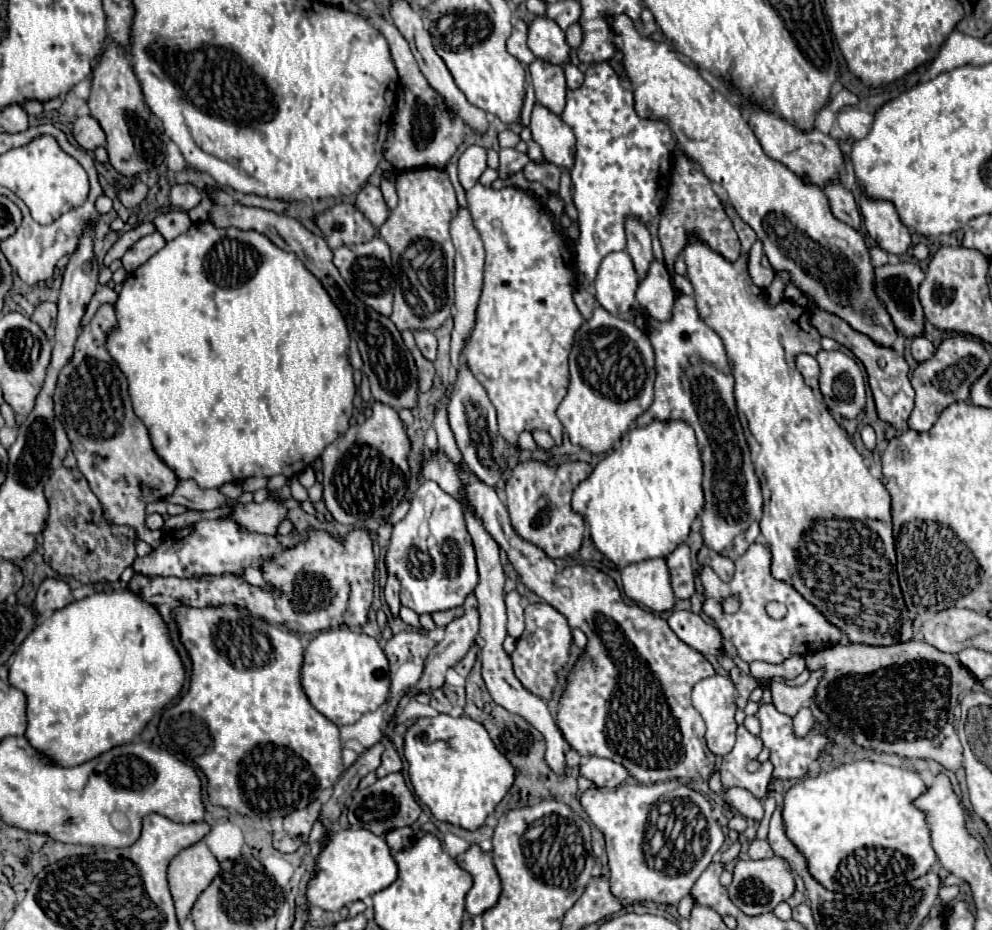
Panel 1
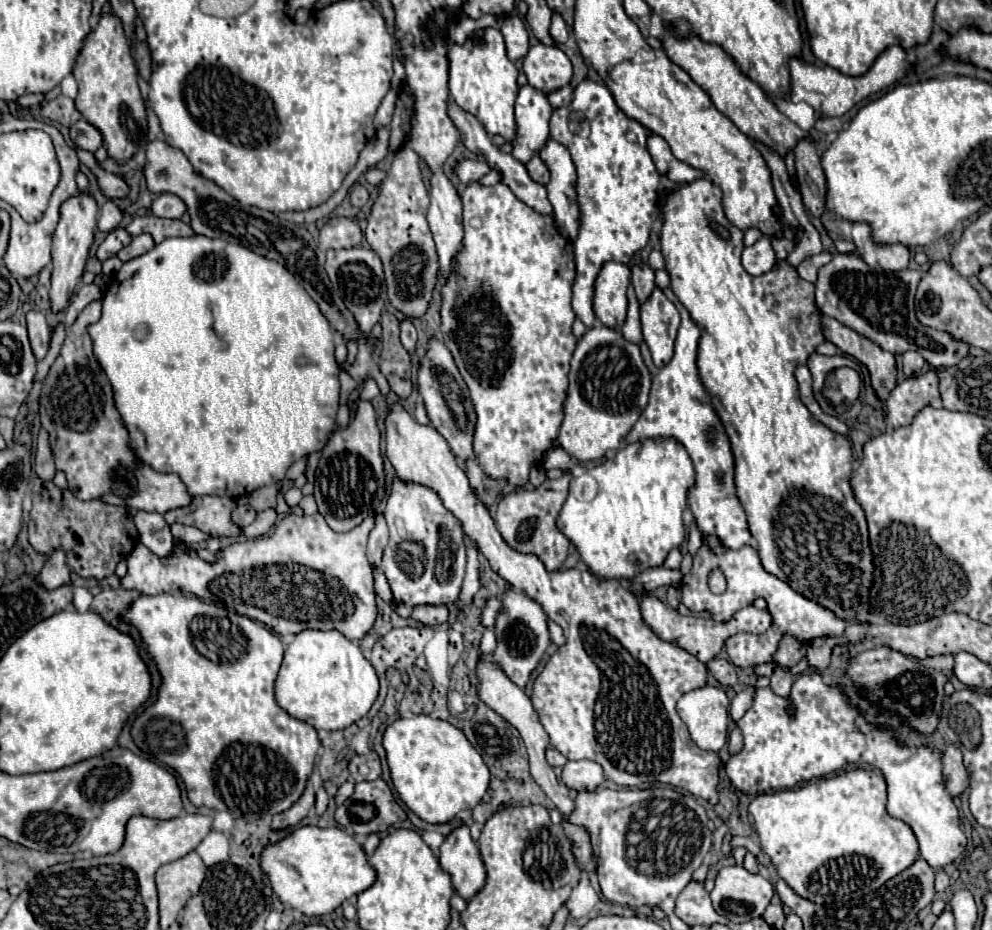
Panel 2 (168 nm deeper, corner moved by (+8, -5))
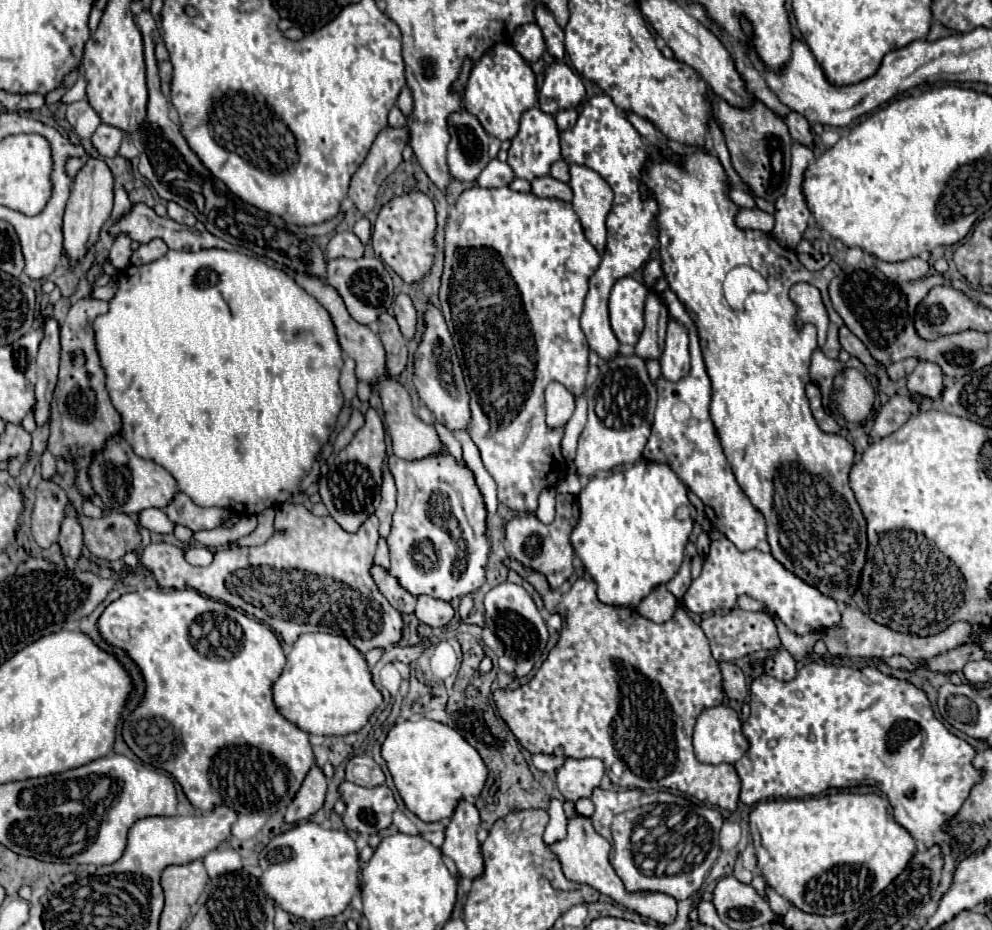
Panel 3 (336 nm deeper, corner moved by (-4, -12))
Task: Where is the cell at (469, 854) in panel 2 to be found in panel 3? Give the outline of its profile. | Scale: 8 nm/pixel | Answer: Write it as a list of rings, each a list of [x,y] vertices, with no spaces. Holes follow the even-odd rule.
[[[459,800],[449,824],[445,828],[445,842],[441,852],[449,856],[459,874],[465,878],[477,878],[483,872],[481,844],[477,840],[479,812],[471,800]]]

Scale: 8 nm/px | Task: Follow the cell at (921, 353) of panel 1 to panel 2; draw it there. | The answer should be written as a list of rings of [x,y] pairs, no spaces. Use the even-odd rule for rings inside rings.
[[[917,351],[903,353],[903,373],[905,375],[909,375],[909,377],[919,375],[923,369],[923,363],[925,363],[925,359],[921,353],[917,353]]]

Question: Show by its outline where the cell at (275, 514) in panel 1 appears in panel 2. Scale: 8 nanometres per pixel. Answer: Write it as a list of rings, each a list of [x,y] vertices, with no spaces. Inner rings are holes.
[[[195,497],[189,507],[167,511],[165,521],[197,527],[211,537],[241,537],[241,527],[231,519],[233,511],[233,497]]]

